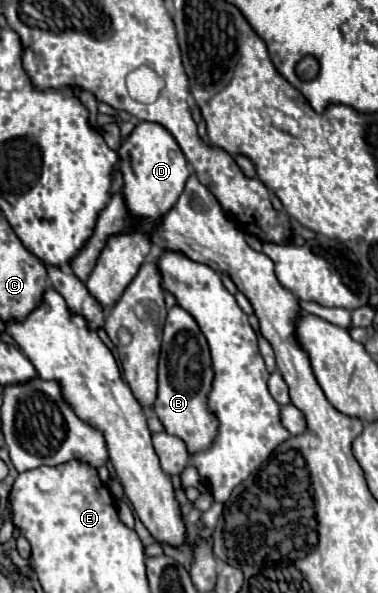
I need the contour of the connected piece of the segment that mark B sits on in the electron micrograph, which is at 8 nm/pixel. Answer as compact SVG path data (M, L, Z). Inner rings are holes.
M180 306L170 308L164 324L164 338L162 338L162 352L160 352L158 396L152 410L160 418L168 434L174 434L184 440L190 454L210 448L216 438L218 420L214 418L214 414L206 404L212 378L214 372L210 362L210 350L196 320Z

